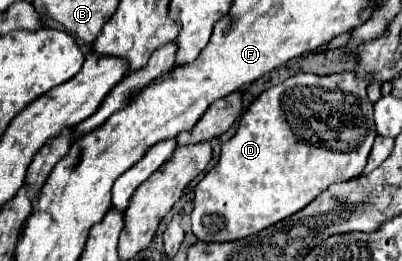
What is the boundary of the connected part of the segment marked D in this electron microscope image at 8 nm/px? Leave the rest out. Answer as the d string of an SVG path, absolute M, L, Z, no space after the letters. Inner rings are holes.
M343 71L337 75L297 73L263 91L241 117L237 133L221 147L217 165L195 187L191 211L195 237L201 241L243 239L301 211L331 183L361 177L373 139L377 137L367 85L369 81L357 77L355 71Z

